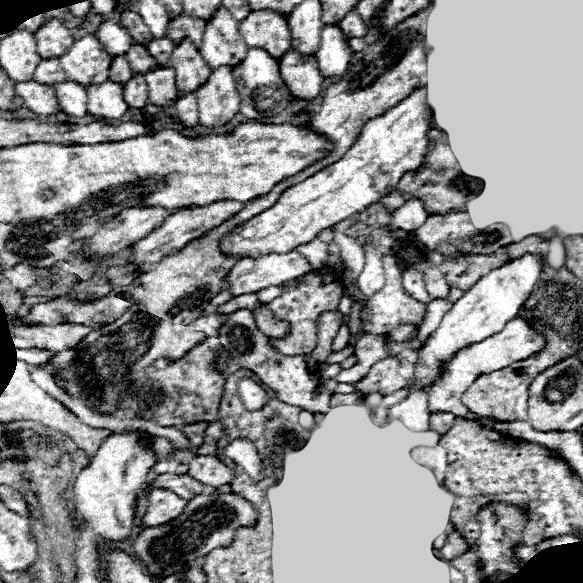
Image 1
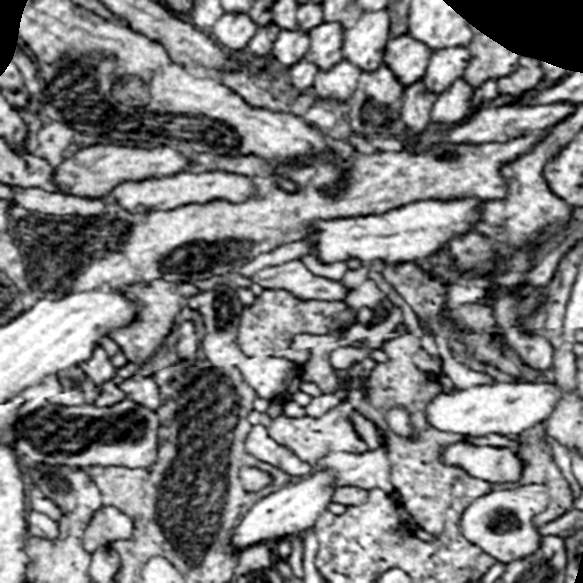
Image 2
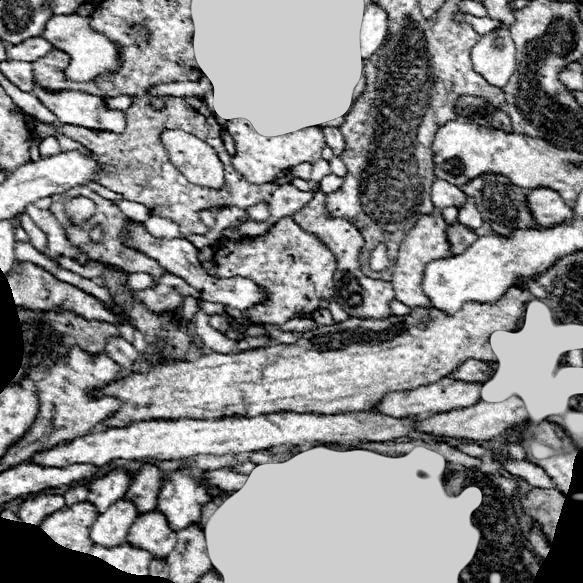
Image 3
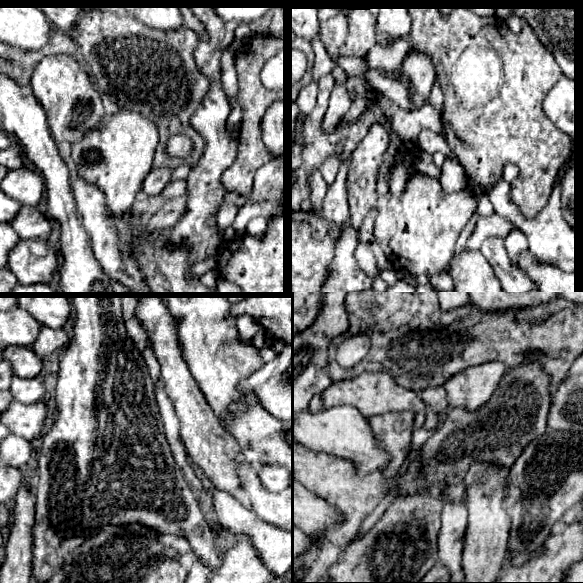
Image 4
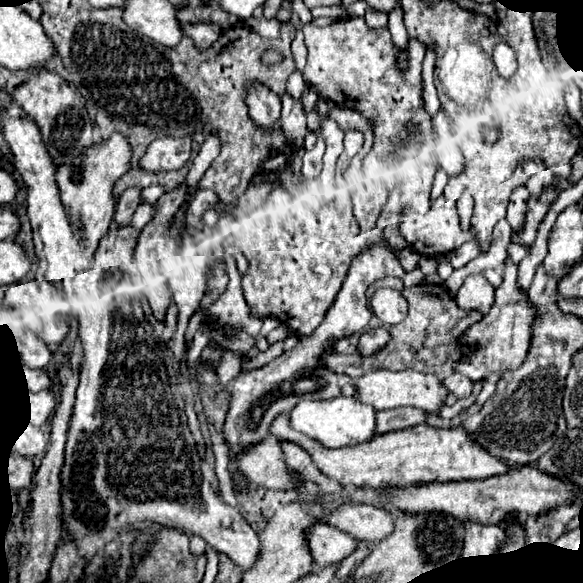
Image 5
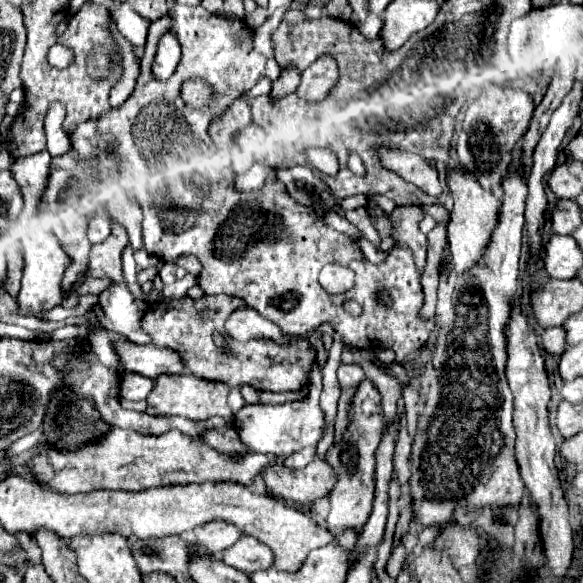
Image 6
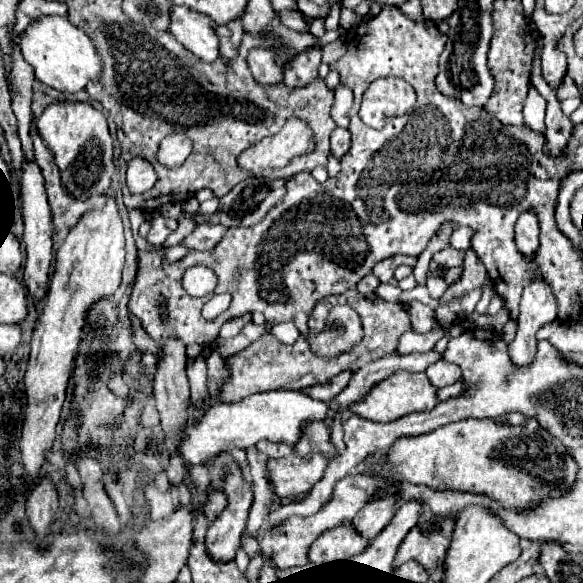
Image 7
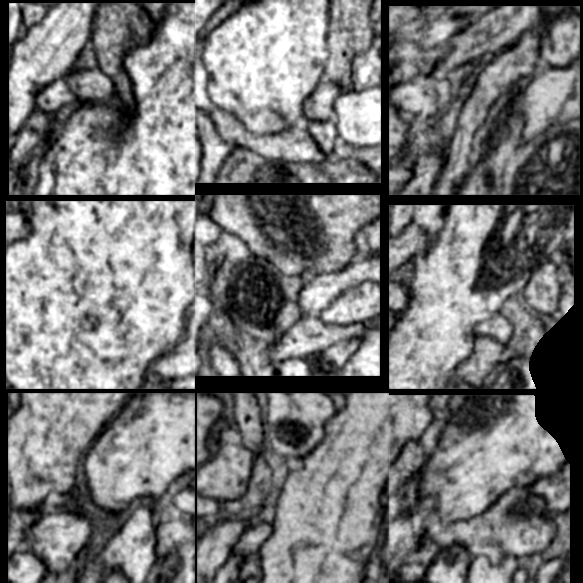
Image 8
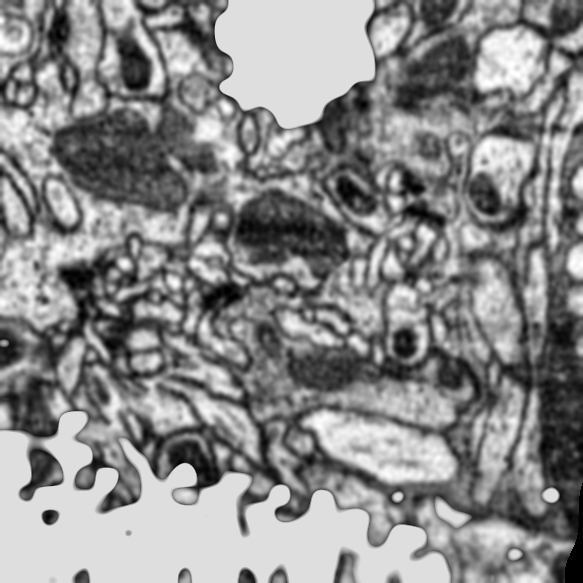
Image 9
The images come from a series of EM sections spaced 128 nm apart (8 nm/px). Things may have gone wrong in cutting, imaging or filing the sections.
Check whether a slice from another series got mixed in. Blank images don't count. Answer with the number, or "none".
8

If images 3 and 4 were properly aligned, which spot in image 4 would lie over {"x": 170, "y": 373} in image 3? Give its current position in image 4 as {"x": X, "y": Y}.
{"x": 167, "y": 210}

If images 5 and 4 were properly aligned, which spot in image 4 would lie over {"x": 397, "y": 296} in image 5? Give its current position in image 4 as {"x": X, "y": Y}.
{"x": 377, "y": 301}

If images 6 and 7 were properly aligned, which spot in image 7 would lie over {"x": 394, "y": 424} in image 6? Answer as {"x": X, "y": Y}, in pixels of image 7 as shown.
{"x": 180, "y": 421}

